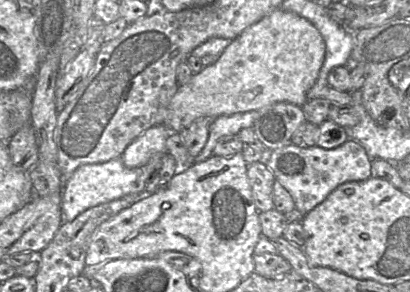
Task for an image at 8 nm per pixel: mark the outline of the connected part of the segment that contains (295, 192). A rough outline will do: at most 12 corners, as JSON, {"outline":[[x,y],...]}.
{"outline":[[349,138],[333,149],[289,143],[266,164],[304,215],[339,185],[370,178]]}

